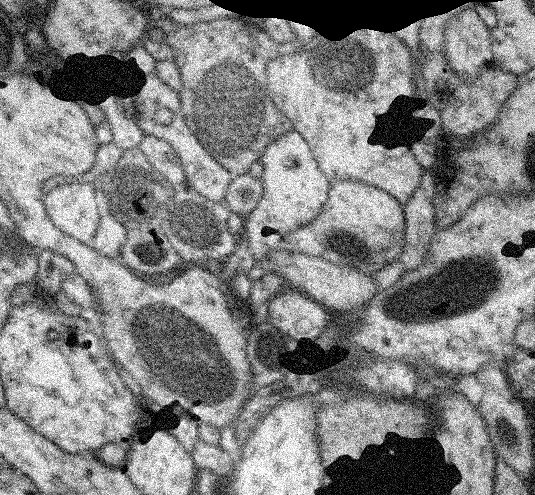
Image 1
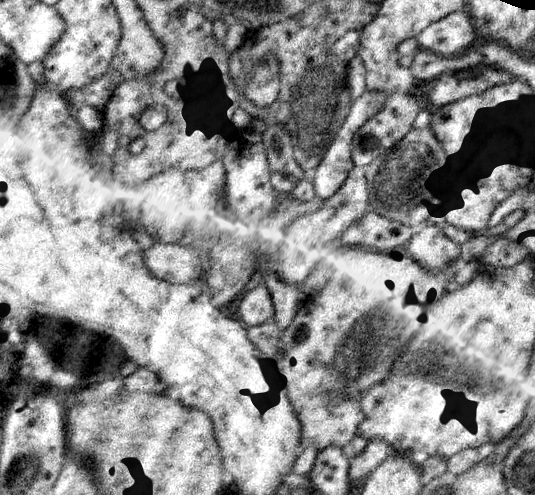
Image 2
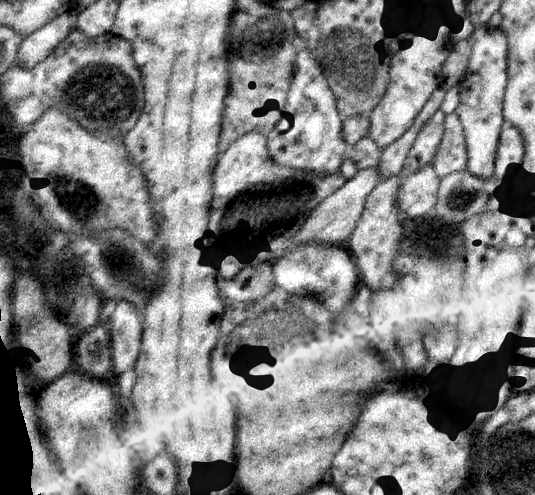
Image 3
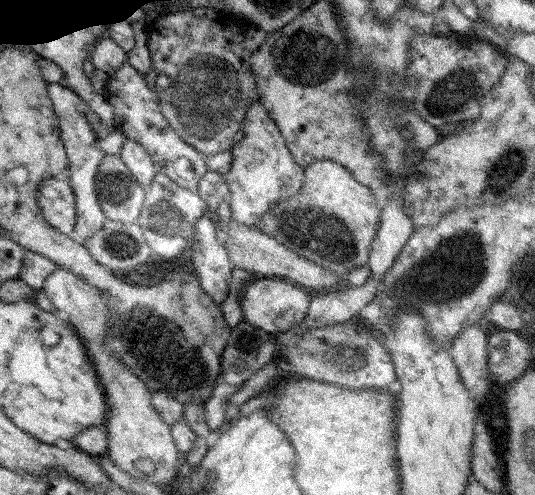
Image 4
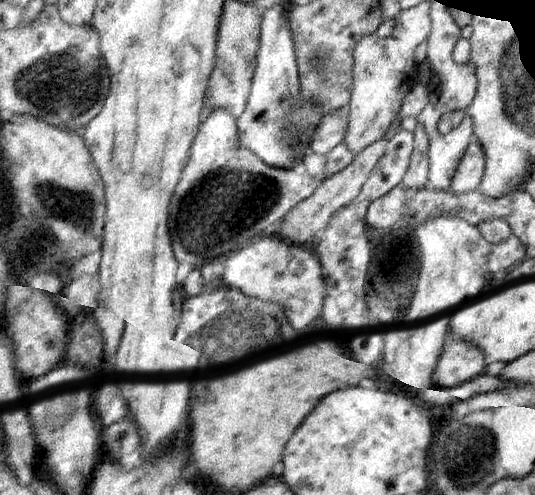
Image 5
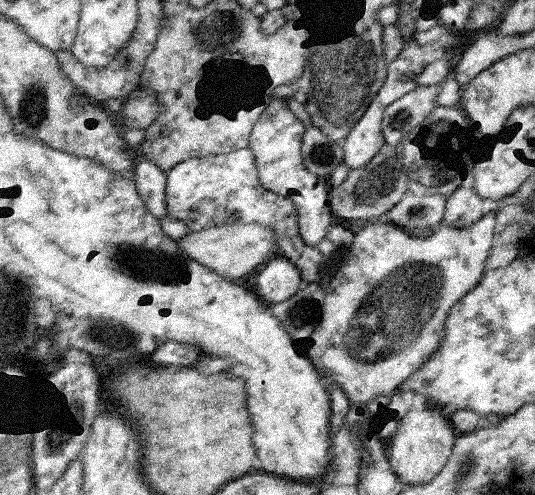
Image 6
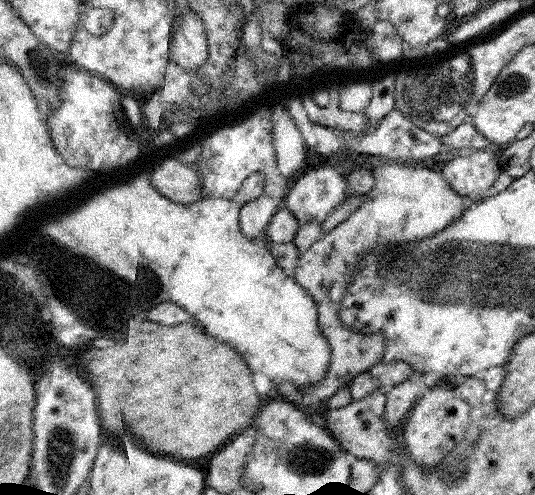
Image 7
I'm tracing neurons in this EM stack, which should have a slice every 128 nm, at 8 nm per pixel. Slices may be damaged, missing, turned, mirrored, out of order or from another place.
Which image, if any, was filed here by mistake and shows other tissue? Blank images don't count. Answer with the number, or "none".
none

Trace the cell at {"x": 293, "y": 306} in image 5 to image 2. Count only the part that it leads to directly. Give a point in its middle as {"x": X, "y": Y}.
{"x": 256, "y": 309}

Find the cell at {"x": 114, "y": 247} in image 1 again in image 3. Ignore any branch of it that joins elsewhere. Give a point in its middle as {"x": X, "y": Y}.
{"x": 482, "y": 93}

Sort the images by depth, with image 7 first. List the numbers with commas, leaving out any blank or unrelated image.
7, 2, 6, 1, 4, 3, 5

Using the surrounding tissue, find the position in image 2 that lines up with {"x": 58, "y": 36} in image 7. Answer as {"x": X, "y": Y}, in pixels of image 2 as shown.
{"x": 24, "y": 45}

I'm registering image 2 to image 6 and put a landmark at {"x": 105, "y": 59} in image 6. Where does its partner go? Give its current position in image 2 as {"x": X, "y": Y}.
{"x": 79, "y": 72}

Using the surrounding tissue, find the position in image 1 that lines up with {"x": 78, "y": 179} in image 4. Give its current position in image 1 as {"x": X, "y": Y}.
{"x": 101, "y": 182}

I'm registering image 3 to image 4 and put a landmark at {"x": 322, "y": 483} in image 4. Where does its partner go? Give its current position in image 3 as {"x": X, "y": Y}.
{"x": 305, "y": 458}

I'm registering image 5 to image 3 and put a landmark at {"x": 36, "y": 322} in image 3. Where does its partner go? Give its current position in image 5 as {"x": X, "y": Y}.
{"x": 20, "y": 319}

